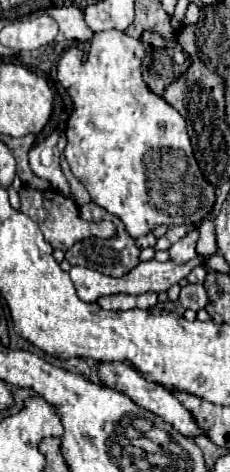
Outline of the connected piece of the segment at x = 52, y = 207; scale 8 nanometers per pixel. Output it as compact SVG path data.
M22 185L18 189L18 197L20 197L20 205L22 205L20 211L26 213L28 217L32 217L40 225L44 237L50 241L50 245L54 249L68 251L72 245L76 245L76 243L80 243L84 239L90 239L90 237L98 237L98 239L116 237L116 225L112 221L98 221L98 223L84 221L80 217L80 211L76 207L76 203L72 199L62 197L60 193L50 195L50 193L44 193L44 191L36 191L36 189L28 187L28 185Z

